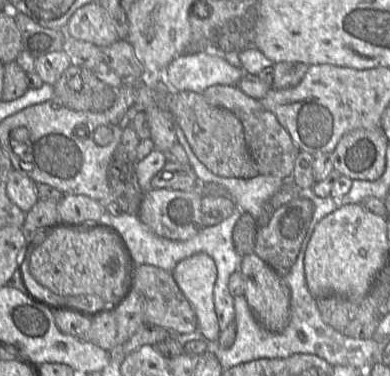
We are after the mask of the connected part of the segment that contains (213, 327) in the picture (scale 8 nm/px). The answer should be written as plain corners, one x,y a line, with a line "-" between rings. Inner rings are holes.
206,253
194,254
178,262
171,275
196,314
197,331
208,340
218,341
221,331
213,297
214,285
217,278
217,267
214,260

